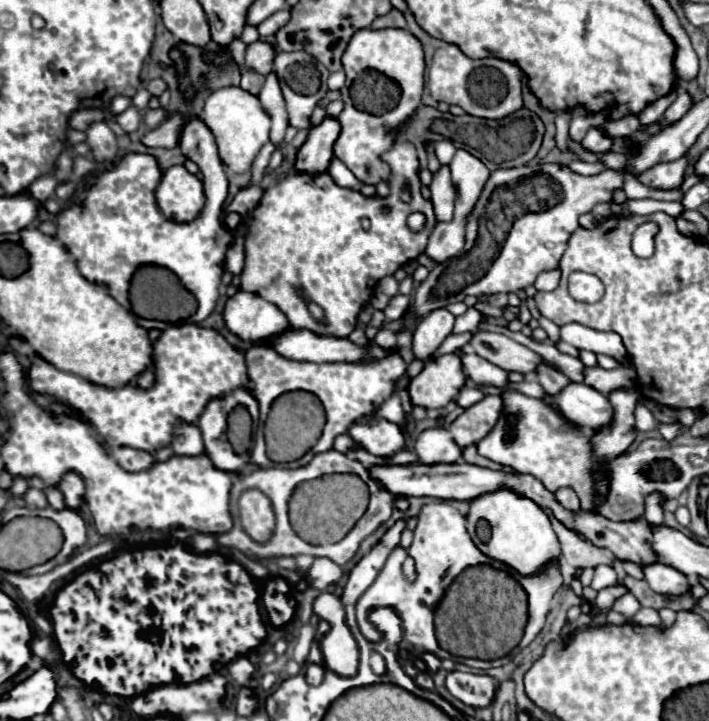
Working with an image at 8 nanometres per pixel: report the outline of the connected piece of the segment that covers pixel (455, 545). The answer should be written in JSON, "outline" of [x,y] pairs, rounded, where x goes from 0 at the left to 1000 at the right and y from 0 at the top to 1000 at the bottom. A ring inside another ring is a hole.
{"outline":[[[614,693],[608,699],[599,699],[597,707],[591,710],[585,746],[583,746],[577,763],[560,757],[551,766],[551,771],[546,774],[546,779],[543,779],[540,791],[535,793],[535,799],[529,802],[529,807],[504,832],[501,852],[504,852],[504,865],[506,865],[509,879],[520,890],[532,890],[532,888],[540,885],[540,879],[518,857],[520,857],[520,849],[529,840],[546,840],[546,843],[554,843],[557,852],[566,857],[566,868],[571,868],[571,893],[580,899],[583,907],[591,910],[591,907],[608,904],[619,915],[636,913],[636,907],[622,902],[616,888],[614,888],[611,846],[614,846],[614,840],[619,838],[628,824],[628,818],[645,800],[645,796],[650,796],[659,785],[690,782],[690,779],[693,777],[673,760],[664,748],[657,732],[656,717],[645,705],[639,705],[636,699],[630,699],[625,693]],[[571,771],[580,771],[585,777],[588,802],[583,807],[574,807],[568,793],[566,793]],[[630,791],[633,791],[633,799],[628,799]]]}

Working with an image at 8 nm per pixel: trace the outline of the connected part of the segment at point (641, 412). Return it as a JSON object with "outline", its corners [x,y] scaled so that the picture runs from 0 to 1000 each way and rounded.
{"outline":[[[907,560],[898,563],[898,569],[896,569],[896,583],[898,583],[900,598],[913,599],[927,591],[927,583],[921,580],[921,574],[918,574]]]}

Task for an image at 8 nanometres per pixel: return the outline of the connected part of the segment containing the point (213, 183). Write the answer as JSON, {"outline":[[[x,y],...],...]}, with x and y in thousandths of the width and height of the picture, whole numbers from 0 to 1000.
{"outline":[[[179,214],[176,219],[171,219],[165,233],[145,239],[134,250],[134,258],[120,264],[111,286],[100,286],[80,300],[69,297],[63,288],[55,288],[55,302],[80,308],[80,325],[78,327],[86,336],[92,336],[94,347],[103,352],[103,358],[109,363],[111,377],[128,391],[148,394],[154,408],[179,430],[185,427],[182,413],[176,413],[176,397],[182,397],[182,380],[188,380],[188,374],[193,374],[193,370],[202,368],[238,369],[241,377],[247,377],[252,386],[258,386],[258,397],[278,411],[281,427],[261,447],[279,449],[303,429],[306,413],[309,413],[309,394],[312,394],[312,383],[315,383],[317,350],[326,338],[326,325],[312,311],[315,280],[320,275],[320,247],[315,241],[315,227],[312,227],[309,219],[295,219],[295,225],[289,225],[289,272],[292,272],[292,280],[289,280],[289,288],[281,297],[281,302],[275,302],[272,308],[264,308],[264,311],[236,305],[227,297],[227,291],[221,288],[216,272],[219,272],[219,261],[221,261],[224,250],[227,250],[227,236],[224,236],[216,216],[210,216],[210,214]]]}

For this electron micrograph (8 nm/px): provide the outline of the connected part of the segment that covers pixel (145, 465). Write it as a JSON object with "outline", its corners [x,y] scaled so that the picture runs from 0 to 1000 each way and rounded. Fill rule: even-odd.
{"outline":[[[173,619],[173,621],[168,621],[168,624],[162,627],[162,638],[165,638],[165,644],[168,644],[173,652],[179,652],[179,655],[210,652],[210,649],[216,646],[216,641],[219,641],[216,630],[210,630],[210,627],[205,627],[205,624],[179,621],[179,619]]]}

